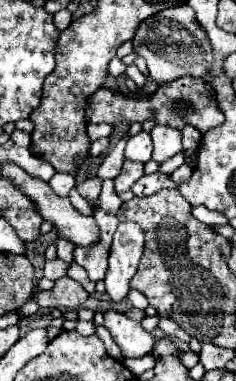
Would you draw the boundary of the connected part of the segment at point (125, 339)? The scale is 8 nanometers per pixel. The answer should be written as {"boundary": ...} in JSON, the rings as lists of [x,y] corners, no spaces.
{"boundary":[[[117,311],[105,313],[105,327],[113,335],[115,343],[121,347],[123,357],[143,357],[149,355],[155,347],[155,337],[147,333],[141,323],[131,321],[127,315]]]}

